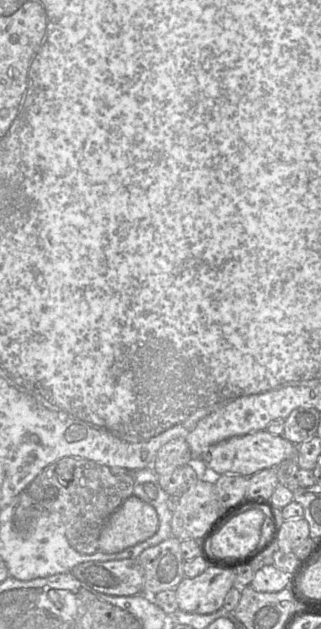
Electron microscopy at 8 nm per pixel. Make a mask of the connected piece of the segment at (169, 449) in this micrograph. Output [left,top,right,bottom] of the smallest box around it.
[152,438,192,475]

